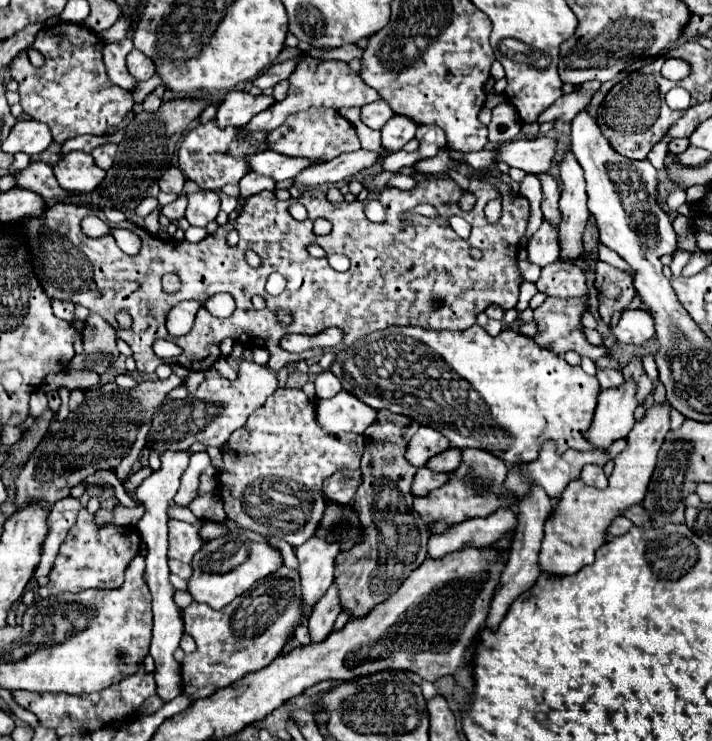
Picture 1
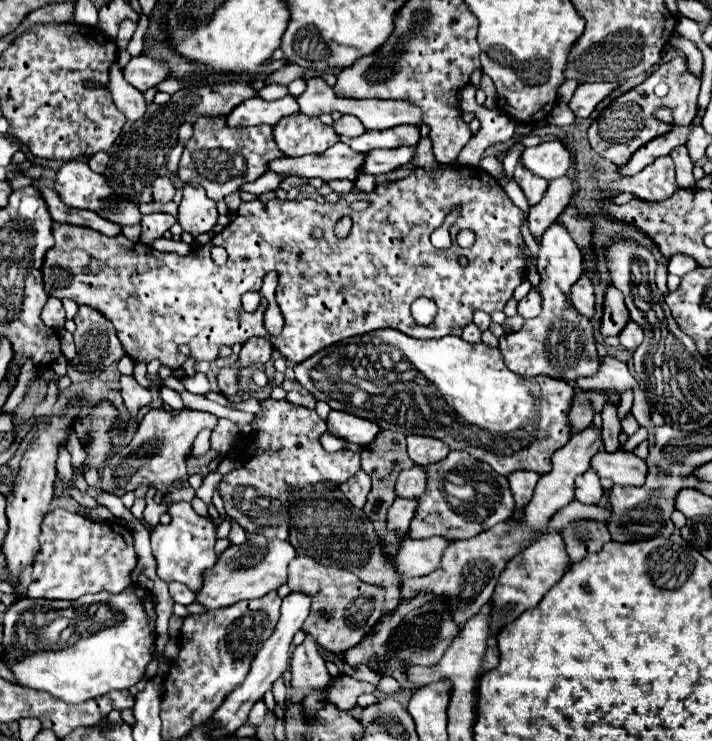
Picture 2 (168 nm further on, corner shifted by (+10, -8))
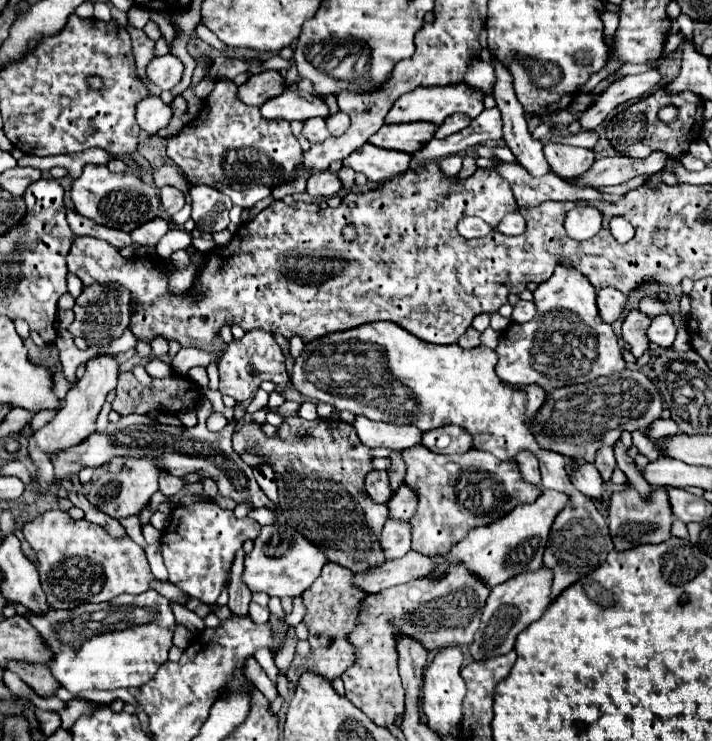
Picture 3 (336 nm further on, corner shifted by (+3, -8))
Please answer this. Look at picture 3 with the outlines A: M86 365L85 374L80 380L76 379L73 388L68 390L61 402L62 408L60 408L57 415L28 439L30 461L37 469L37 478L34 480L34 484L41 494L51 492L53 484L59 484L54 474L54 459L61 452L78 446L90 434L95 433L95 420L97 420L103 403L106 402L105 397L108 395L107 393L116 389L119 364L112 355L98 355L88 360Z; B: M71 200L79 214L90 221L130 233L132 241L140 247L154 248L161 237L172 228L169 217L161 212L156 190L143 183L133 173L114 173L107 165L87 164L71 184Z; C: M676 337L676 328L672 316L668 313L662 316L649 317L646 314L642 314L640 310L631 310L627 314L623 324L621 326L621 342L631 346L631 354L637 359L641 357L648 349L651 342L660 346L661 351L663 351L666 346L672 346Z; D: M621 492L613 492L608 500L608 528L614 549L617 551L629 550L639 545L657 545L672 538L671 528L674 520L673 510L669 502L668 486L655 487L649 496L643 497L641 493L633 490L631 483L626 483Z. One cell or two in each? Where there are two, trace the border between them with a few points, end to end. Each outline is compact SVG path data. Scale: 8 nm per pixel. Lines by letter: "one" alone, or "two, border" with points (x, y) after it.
A: one
B: two, border (161, 214), (139, 225), (130, 233)
C: two, border (652, 317), (645, 328), (645, 337), (650, 342)
D: one

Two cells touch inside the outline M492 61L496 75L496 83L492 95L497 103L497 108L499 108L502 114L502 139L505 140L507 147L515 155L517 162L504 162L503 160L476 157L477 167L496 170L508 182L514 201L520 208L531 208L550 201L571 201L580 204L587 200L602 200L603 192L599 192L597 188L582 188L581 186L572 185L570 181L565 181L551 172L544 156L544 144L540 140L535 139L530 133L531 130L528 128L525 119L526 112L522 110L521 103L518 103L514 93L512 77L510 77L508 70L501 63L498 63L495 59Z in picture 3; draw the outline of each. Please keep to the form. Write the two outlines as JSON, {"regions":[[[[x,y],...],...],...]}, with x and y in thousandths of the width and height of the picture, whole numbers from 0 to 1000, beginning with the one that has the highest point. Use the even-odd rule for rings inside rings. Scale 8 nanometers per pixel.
{"regions":[[[[695,80],[691,82],[697,101],[697,112],[691,128],[698,139],[698,146],[701,146],[705,154],[705,188],[709,189],[712,198],[723,209],[726,220],[732,221],[743,235],[747,235],[750,239],[771,235],[774,228],[764,211],[764,194],[758,189],[751,188],[744,179],[746,175],[742,173],[737,161],[739,151],[733,148],[732,139],[728,139],[722,126],[719,104],[716,104],[713,94],[704,85],[699,85]]],[[[669,212],[669,220],[670,225],[697,229],[698,233],[701,233],[711,246],[713,246],[718,260],[721,260],[722,265],[722,271],[725,271],[726,278],[730,278],[730,281],[746,281],[747,278],[757,278],[772,271],[802,271],[815,275],[824,270],[836,271],[846,270],[847,267],[847,259],[841,259],[838,254],[817,254],[816,251],[803,250],[801,244],[794,244],[777,232],[771,232],[771,235],[765,235],[760,239],[750,239],[726,219],[708,219],[706,216]]]]}

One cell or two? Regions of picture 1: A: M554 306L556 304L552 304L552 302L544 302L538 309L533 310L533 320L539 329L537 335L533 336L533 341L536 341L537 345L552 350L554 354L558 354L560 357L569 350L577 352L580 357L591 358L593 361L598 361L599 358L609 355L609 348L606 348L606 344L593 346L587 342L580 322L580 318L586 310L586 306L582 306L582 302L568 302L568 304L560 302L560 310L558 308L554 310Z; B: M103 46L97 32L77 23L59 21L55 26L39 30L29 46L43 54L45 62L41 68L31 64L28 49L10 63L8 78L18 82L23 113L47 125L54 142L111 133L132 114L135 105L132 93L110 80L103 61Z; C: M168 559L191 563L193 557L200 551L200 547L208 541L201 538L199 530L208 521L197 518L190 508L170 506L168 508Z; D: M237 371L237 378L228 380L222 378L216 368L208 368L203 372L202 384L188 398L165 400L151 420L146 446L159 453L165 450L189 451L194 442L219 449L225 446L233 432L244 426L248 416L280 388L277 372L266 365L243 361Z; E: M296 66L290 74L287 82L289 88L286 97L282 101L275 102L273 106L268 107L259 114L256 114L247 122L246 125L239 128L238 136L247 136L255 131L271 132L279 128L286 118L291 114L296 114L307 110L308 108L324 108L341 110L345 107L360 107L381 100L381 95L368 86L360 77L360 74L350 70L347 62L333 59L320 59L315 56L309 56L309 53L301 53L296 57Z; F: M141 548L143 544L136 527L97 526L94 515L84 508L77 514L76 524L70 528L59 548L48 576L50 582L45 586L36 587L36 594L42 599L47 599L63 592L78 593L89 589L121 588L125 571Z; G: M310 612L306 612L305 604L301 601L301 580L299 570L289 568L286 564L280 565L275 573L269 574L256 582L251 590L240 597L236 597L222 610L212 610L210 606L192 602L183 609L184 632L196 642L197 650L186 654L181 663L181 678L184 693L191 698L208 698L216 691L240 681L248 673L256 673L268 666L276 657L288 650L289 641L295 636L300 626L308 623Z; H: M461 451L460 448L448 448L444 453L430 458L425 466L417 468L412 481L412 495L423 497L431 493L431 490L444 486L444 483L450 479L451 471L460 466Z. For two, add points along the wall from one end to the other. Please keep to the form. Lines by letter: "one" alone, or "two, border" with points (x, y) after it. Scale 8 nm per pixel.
A: one
B: one
C: two, border (171, 519), (179, 519), (190, 523), (200, 522), (202, 524)
D: one
E: one
F: one
G: one
H: two, border (425, 466), (440, 472), (450, 473)

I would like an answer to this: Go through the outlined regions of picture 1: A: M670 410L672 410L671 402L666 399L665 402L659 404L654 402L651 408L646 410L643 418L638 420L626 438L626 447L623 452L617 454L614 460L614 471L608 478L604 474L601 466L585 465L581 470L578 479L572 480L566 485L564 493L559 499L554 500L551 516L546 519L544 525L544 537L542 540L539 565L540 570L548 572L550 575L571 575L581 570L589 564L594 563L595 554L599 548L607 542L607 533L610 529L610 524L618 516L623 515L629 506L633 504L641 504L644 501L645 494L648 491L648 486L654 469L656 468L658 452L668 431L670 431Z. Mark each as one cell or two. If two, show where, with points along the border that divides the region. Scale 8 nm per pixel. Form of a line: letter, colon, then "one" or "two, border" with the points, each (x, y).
A: two, border (579, 476), (589, 486), (597, 488), (605, 487), (609, 477)

